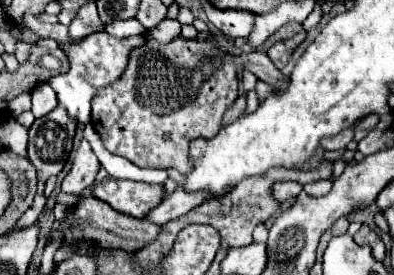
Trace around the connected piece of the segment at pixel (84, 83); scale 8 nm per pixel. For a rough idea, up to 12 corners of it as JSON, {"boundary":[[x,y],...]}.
{"boundary":[[86,35],[60,45],[66,75],[48,85],[80,123],[96,91],[114,83],[142,35]]}

